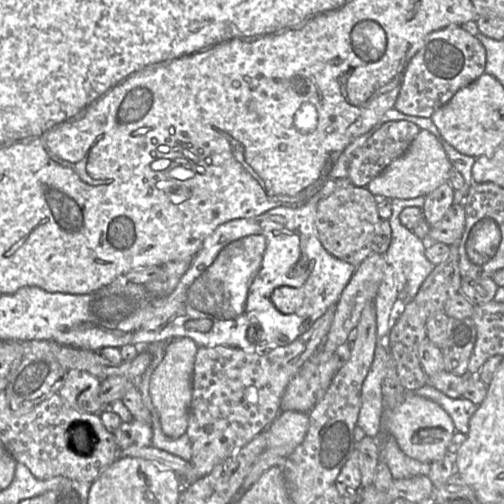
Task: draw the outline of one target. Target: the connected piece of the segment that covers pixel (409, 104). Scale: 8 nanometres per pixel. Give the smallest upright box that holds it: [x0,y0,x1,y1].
[394,24,486,117]

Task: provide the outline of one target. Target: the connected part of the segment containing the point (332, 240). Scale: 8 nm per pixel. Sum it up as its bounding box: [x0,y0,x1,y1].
[315,185,381,266]

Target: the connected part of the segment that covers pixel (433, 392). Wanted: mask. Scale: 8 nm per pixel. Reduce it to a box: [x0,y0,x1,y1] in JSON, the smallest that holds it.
[415,385,478,435]

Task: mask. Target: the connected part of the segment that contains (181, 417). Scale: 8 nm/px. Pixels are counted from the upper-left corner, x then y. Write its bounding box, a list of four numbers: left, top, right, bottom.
[149,337,197,439]

